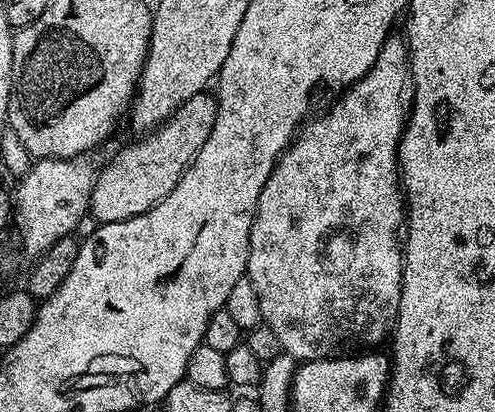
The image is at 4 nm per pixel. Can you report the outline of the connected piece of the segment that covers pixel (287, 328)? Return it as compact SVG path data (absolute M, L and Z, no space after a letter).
M390 36L383 44L379 56L371 69L344 91L345 94L333 107L329 114L321 114L313 123L310 121L290 142L289 147L281 153L271 176L267 176L267 184L259 192L257 214L251 224L249 237L249 265L247 277L259 295L261 321L275 332L284 353L290 354L298 363L319 360L320 358L336 358L350 352L365 352L377 348L381 341L390 337L397 325L401 285L403 284L403 223L405 221L405 203L399 181L397 149L401 143L401 133L409 120L409 111L413 100L411 75L409 73L409 47L401 36Z

